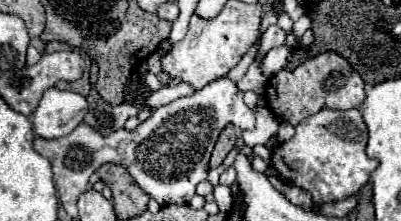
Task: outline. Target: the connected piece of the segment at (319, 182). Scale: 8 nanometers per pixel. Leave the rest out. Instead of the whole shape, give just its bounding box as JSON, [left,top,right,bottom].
[272,109,378,205]

